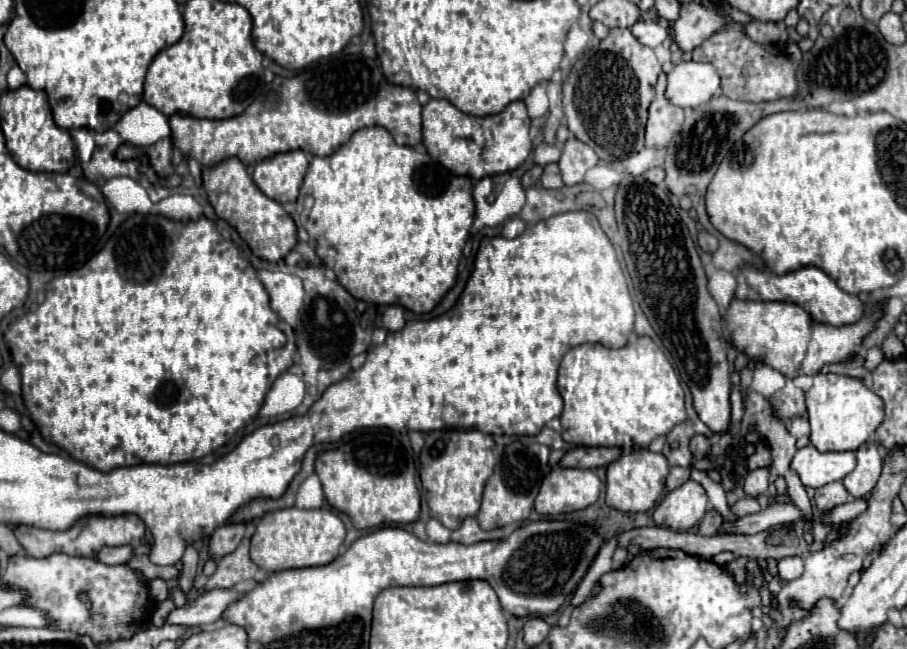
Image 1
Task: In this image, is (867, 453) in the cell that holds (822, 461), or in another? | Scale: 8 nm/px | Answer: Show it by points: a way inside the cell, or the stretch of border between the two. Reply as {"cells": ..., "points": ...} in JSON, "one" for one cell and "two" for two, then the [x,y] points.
{"cells":"two","points":[[843,481],[843,478],[845,478],[847,474],[850,474],[855,469],[857,463],[856,451]]}

